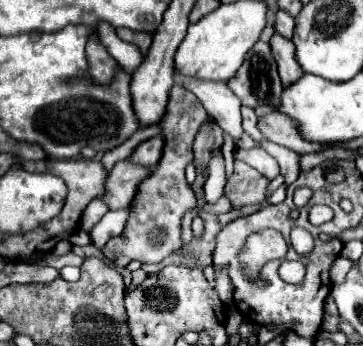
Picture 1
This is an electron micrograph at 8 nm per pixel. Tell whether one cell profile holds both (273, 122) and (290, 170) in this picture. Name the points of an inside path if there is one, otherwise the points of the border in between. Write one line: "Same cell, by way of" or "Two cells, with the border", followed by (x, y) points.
Two cells, with the border (264, 139), (277, 143), (301, 156)

